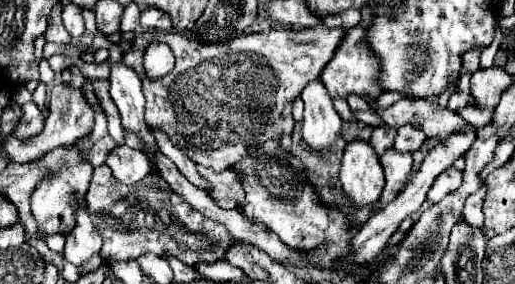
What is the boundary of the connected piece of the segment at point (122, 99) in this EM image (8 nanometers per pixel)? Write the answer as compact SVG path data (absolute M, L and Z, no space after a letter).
M117 44L109 46L109 68L111 68L109 94L115 106L119 108L123 128L129 132L135 132L147 144L147 150L153 150L157 144L143 120L145 98L141 92L141 80L129 66L123 64L123 52Z

